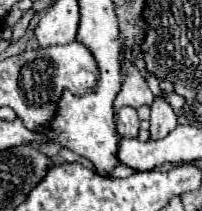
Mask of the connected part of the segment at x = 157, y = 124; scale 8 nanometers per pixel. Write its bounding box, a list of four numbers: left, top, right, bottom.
[150,97,178,139]

